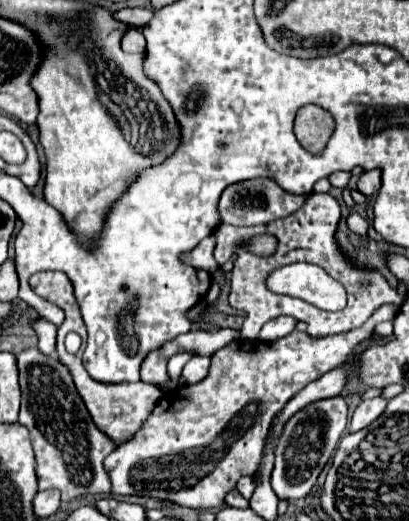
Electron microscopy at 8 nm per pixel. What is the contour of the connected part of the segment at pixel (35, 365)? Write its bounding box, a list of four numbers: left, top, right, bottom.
[17,348,119,502]

